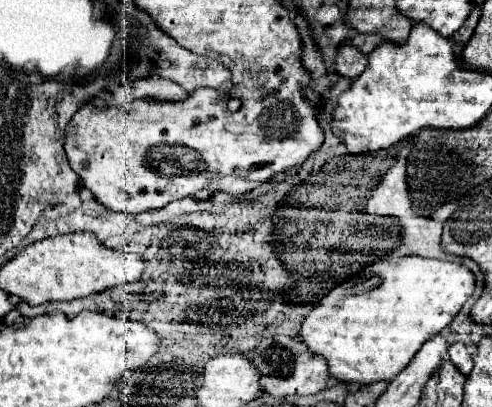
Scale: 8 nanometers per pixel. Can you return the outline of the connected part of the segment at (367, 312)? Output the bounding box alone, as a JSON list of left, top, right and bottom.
[298,257,474,385]

